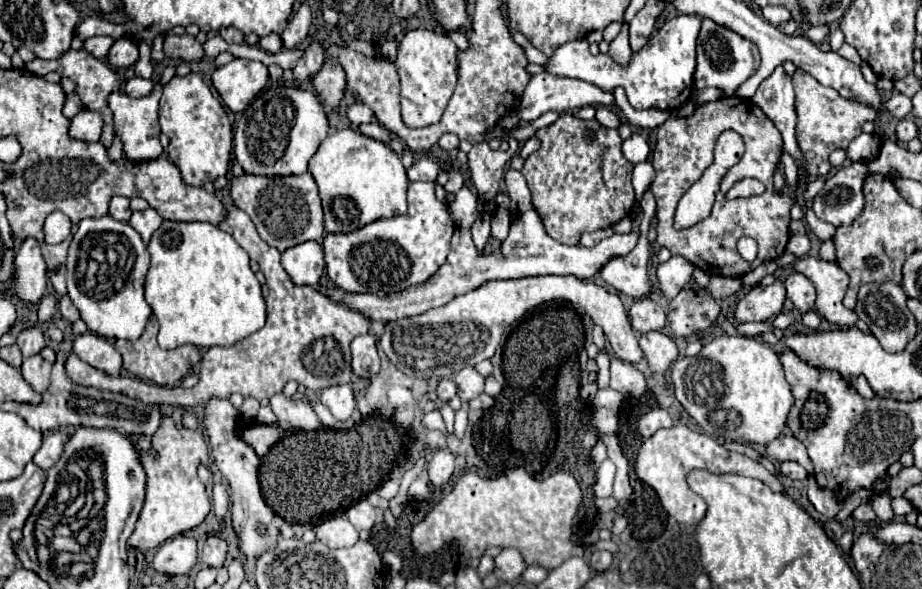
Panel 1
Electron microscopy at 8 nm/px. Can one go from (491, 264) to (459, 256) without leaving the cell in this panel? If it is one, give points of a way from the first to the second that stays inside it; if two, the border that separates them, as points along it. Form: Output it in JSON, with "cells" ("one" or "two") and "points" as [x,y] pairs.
{"cells":"one","points":[[464,257]]}

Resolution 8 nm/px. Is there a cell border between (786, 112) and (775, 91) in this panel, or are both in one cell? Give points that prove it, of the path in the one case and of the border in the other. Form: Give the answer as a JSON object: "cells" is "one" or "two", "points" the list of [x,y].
{"cells":"one","points":[[780,101]]}

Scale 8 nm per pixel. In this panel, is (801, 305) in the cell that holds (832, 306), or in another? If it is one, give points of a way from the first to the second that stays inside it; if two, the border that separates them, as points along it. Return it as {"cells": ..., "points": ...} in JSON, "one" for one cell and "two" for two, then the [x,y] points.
{"cells":"two","points":[[796,272],[805,275],[812,282],[812,285],[814,285],[814,287],[816,288],[817,297],[814,309]]}

